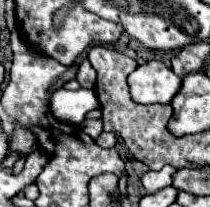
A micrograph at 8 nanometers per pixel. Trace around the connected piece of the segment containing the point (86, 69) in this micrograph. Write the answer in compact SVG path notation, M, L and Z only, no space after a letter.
M87 59L81 61L81 67L79 67L76 74L76 80L81 87L87 87L87 89L94 89L96 81L96 71L91 67L91 63Z

